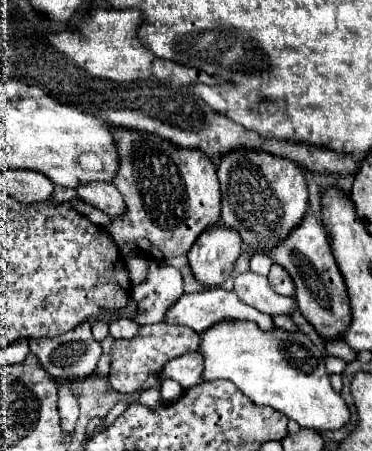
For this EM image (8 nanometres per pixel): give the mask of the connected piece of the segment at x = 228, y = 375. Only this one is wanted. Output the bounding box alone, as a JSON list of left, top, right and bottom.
[199,320,349,430]

